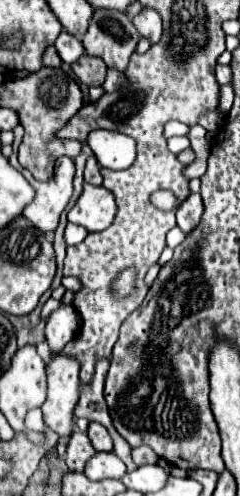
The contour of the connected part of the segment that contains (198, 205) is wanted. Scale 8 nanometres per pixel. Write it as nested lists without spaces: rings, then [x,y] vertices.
[[[193,193],[177,209],[177,225],[181,227],[183,233],[189,233],[189,231],[193,231],[199,225],[201,215],[203,215],[201,195],[199,193]]]

